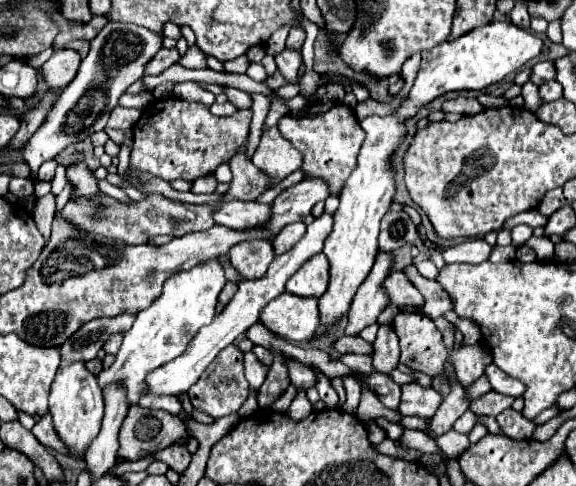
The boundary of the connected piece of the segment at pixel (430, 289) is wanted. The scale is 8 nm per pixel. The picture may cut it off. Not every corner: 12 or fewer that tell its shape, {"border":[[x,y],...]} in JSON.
{"border":[[415,264],[403,272],[425,296],[423,314],[435,320],[453,308],[437,280],[427,280]]}

